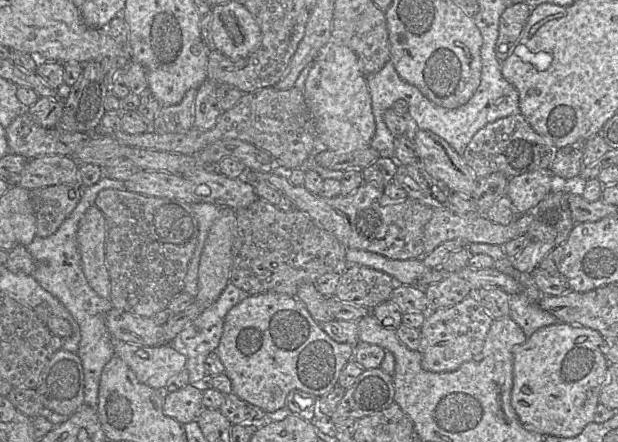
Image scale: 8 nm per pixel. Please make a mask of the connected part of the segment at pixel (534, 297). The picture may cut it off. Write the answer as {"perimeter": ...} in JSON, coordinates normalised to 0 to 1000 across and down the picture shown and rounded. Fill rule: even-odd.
{"perimeter":[[[819,584],[803,595],[803,602],[828,624],[841,645],[838,663],[824,667],[824,715],[843,740],[854,765],[871,744],[905,726],[874,695],[877,663],[866,645],[858,618],[840,615],[828,602],[825,588]]]}

